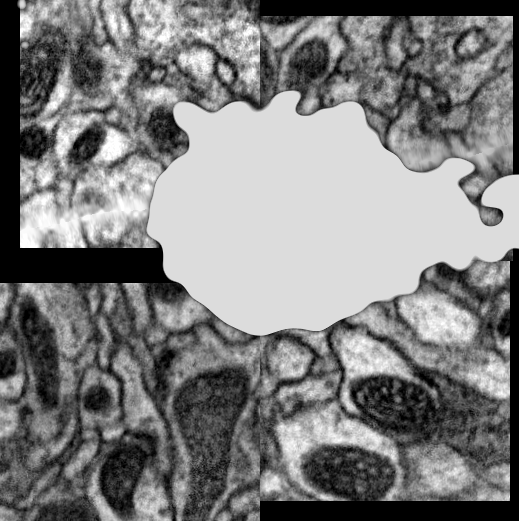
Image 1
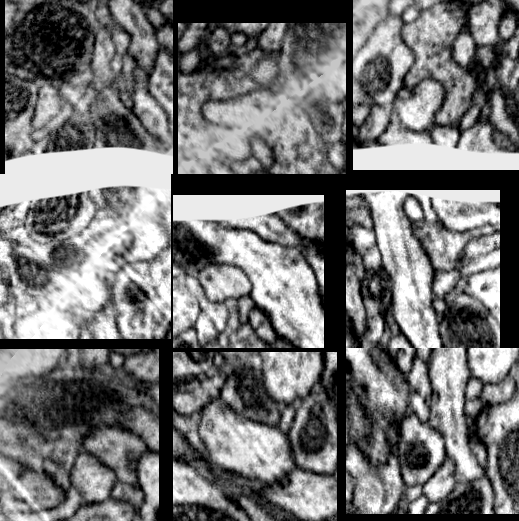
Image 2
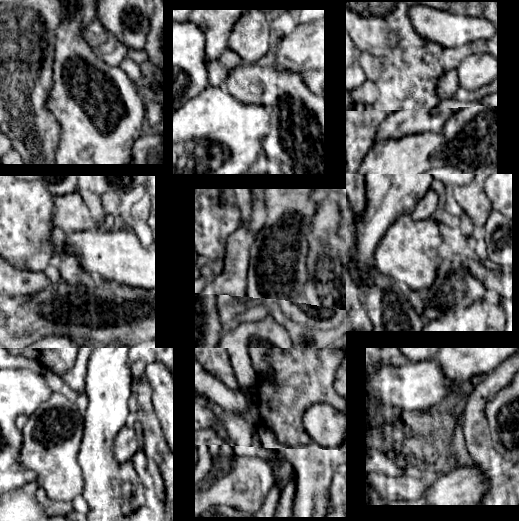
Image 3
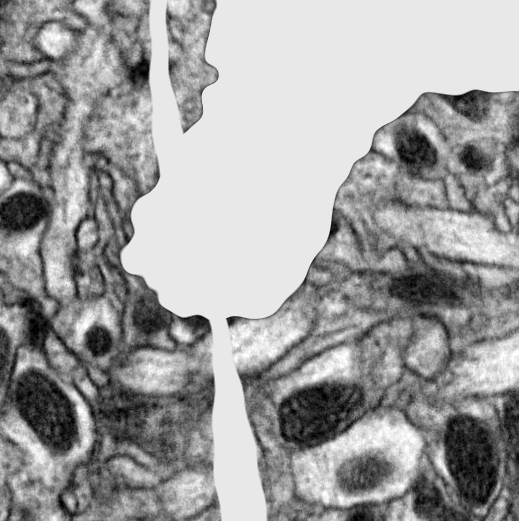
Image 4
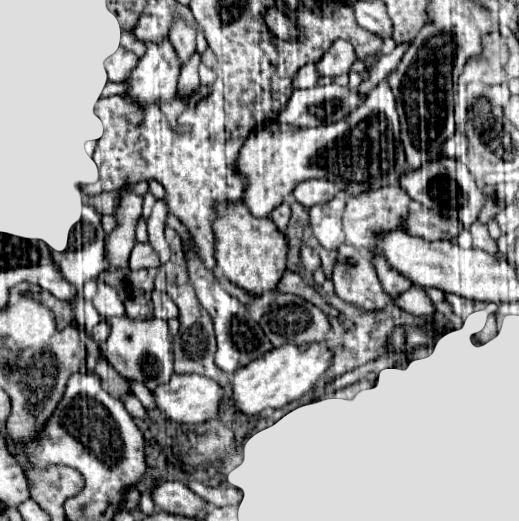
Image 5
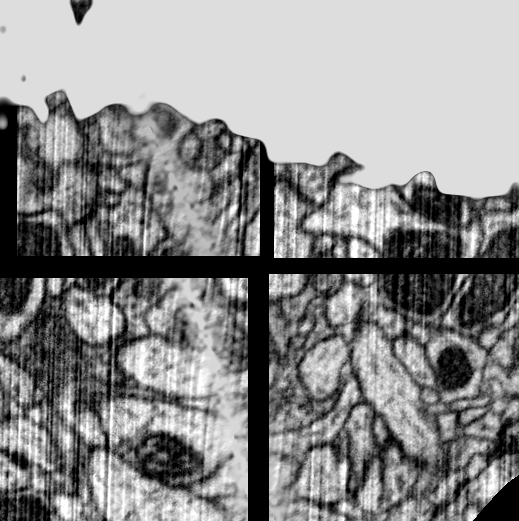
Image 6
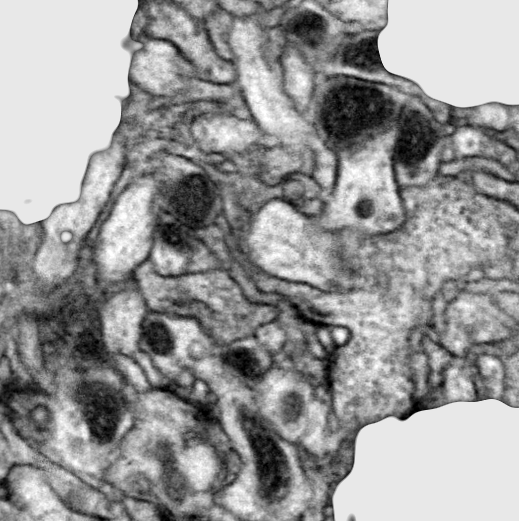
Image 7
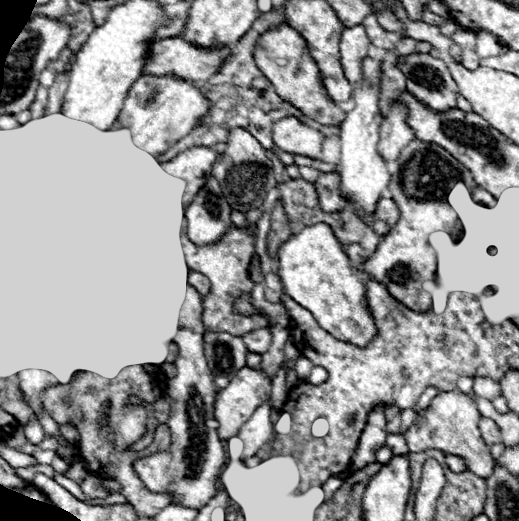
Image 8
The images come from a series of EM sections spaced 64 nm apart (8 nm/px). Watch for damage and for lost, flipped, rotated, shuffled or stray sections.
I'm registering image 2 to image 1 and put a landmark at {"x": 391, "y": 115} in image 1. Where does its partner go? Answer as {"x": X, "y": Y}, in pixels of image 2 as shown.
{"x": 461, "y": 128}

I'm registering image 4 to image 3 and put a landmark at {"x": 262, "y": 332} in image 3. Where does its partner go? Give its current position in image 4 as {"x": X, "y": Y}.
{"x": 408, "y": 122}

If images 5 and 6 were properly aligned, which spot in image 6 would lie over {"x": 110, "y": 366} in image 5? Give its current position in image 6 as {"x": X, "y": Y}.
{"x": 92, "y": 226}

